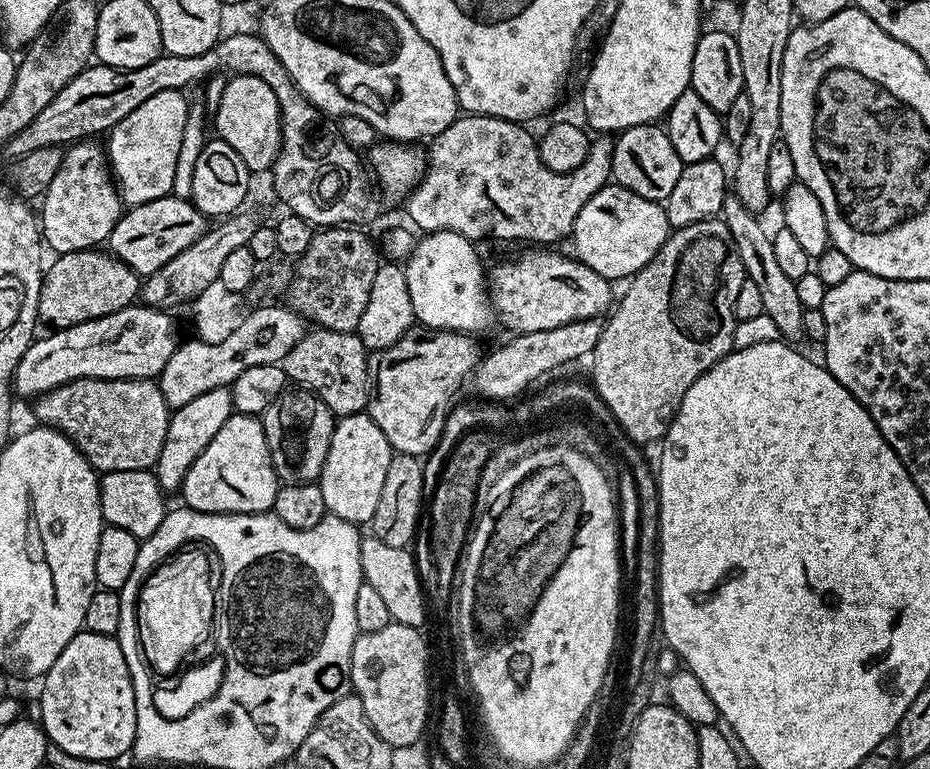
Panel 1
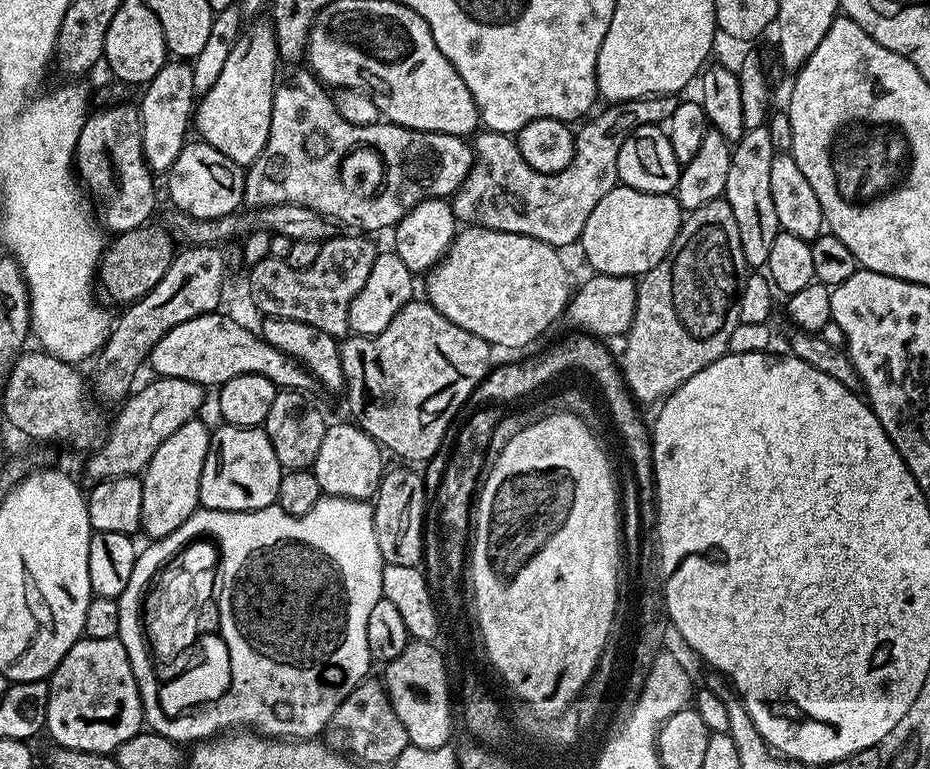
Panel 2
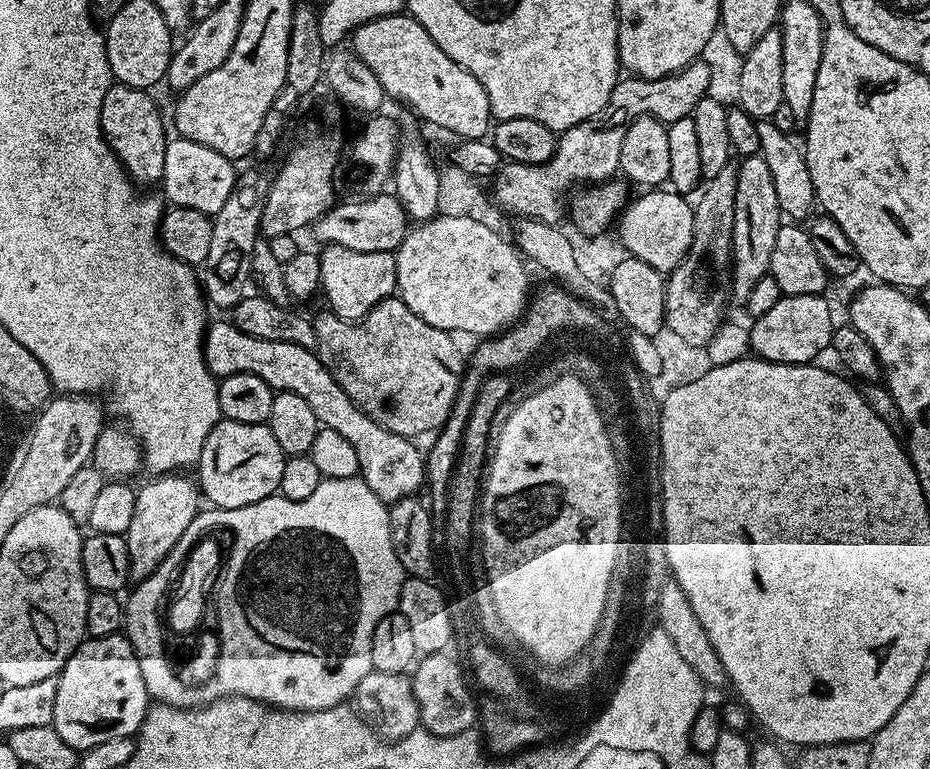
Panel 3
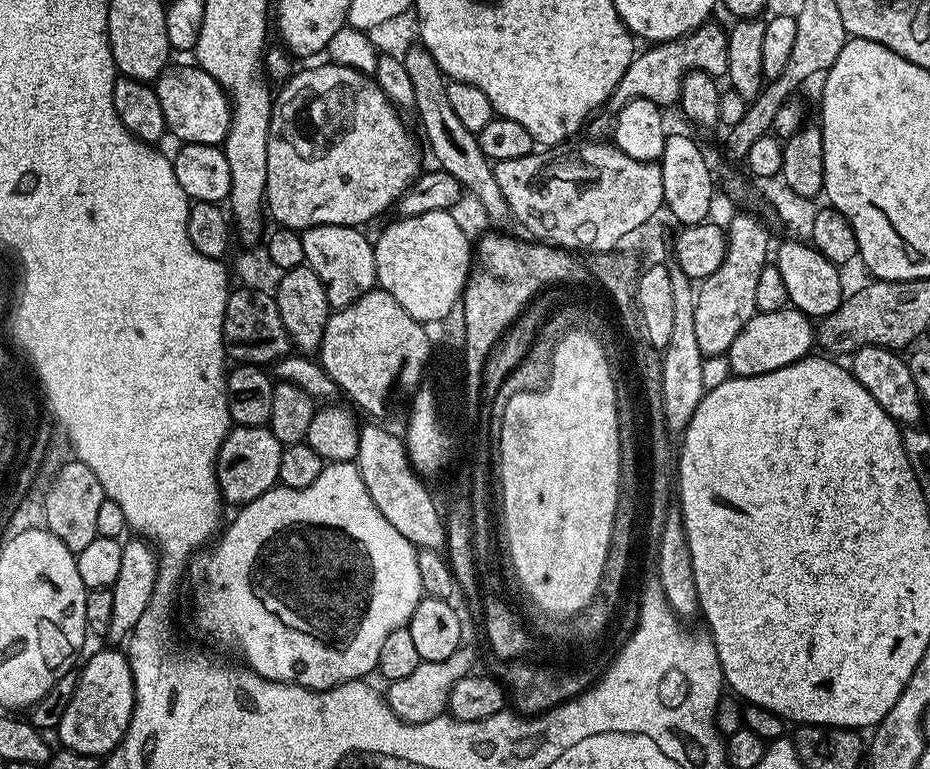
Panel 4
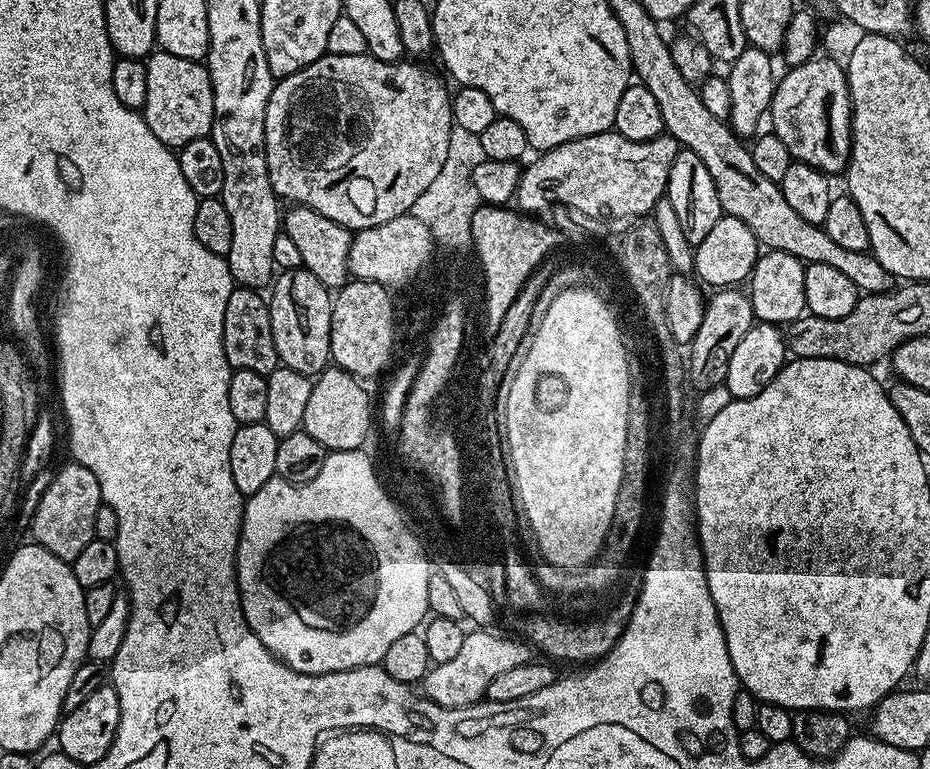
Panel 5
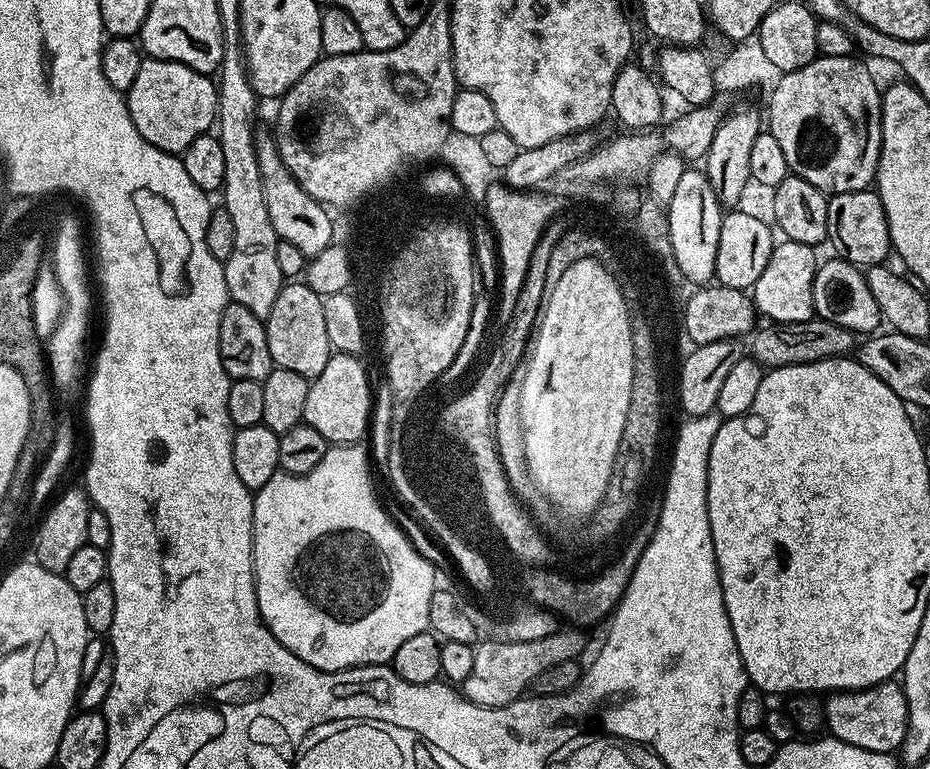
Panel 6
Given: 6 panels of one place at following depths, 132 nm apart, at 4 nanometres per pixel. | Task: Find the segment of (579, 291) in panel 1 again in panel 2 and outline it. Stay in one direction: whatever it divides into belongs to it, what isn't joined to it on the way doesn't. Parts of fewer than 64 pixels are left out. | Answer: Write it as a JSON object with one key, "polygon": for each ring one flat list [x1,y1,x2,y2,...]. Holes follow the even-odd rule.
{"polygon":[[464,226,457,231,448,253,427,273,426,299,436,307,438,314,450,318,454,326,462,326,462,330,478,334,478,338,488,344,524,348,527,344,534,343,555,320,559,321,563,317,564,309,572,299,574,283,572,284,572,276,560,256,563,255,551,244,538,238]]}

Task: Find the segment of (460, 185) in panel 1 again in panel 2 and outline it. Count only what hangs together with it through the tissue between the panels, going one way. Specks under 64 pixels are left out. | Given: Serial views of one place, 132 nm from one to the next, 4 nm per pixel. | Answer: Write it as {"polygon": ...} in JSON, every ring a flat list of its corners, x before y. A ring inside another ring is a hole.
{"polygon":[[669,94,667,96,643,96,637,100,622,100,619,102,612,102,607,105,601,116,593,115,587,122,589,124,581,123,576,132,576,153,570,162,570,166,566,166,566,170,562,170,558,174,538,174,530,166,526,166,526,158,522,158,522,154,518,150,515,139,507,132,489,132,487,130,480,130,474,136,474,155,472,157,472,169,470,174,466,174,466,178,462,182,462,186,451,197,450,203,452,206,452,213,456,215,457,221,461,225,471,226,474,228,489,228,490,230,498,230,499,232,509,232,510,234,522,234,530,238,538,238,542,242,551,244,557,250,564,250,567,244,575,245,579,241,582,234,582,226,586,226,586,218,590,218,590,210,594,210,594,206,598,206,598,202,602,202,602,198,606,198,606,194,610,194,612,188,617,187,618,181,616,179,616,155,622,146,624,139,630,135,634,130,638,130,647,124,655,124,657,126,663,125,670,118,670,114,674,114,678,100,675,95]]}

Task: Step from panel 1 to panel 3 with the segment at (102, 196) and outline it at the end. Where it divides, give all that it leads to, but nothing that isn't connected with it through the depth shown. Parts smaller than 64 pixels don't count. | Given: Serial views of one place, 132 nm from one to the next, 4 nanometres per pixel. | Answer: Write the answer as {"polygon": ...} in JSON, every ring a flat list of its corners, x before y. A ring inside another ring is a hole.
{"polygon":[[113,82,106,90,106,98,102,98,102,110,100,111,100,125,106,142,112,147,113,154,119,158,124,171,137,185,156,184,159,185,164,178,164,167,166,166,166,146,168,145,169,133,164,133,164,116,156,105,151,91,126,86,119,82]]}

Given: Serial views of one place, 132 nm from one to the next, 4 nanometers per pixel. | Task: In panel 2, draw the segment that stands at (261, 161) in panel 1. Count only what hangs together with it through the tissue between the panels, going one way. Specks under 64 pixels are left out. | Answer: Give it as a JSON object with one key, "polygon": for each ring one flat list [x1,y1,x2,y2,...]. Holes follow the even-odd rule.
{"polygon":[[258,22,249,23,247,27,245,27,243,31,241,31,240,37,238,37,236,45,233,46,233,49,230,52,230,56,228,57,228,59,226,59,226,66,223,67,222,74,219,75,218,80,215,82,214,86,210,87,210,90,207,93,199,97,198,101,200,101,200,105,198,105,196,108,196,128,198,131,200,131,199,139,203,141,203,143,209,144,210,146,214,146,214,150,222,150,222,154,226,154,226,158,234,158,234,162,238,162,239,164,243,164,245,166,253,164,255,160,257,160,260,157,260,155,262,154,262,150,266,146,266,138,270,134,270,126,272,125,272,96,274,95,274,93,276,93,276,86,278,83,278,75,276,76,276,64,278,65,278,57,276,55,276,34,275,32,272,31,271,23,268,22,264,22,264,24,254,24,254,23,258,23]]}

